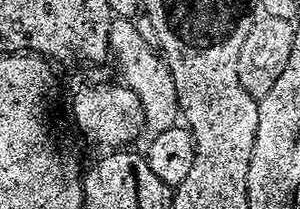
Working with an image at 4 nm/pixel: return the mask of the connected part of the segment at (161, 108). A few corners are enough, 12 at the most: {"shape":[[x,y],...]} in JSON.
{"shape":[[113,20],[119,80],[142,103],[149,138],[177,124],[168,64],[140,41],[134,20]]}

